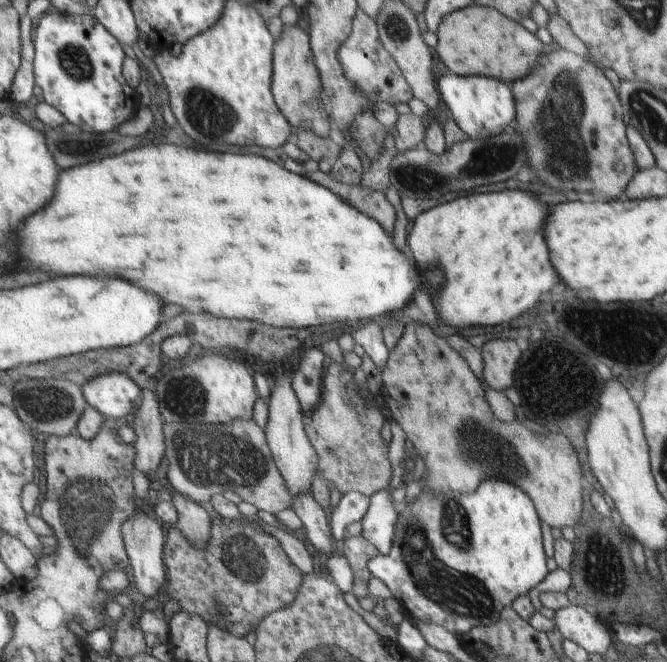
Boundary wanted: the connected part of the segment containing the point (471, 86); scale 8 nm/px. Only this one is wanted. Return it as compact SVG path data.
M447 73L437 80L437 94L445 108L449 110L455 124L471 139L486 139L501 134L510 128L517 115L517 102L513 90L503 82L489 76L459 76Z

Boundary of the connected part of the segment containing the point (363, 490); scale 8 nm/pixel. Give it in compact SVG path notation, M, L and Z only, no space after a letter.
M329 361L326 375L323 376L321 402L309 412L306 432L315 452L318 452L319 478L325 483L335 484L341 495L355 491L370 497L376 492L383 492L391 468L385 458L385 444L379 440L383 418L373 404L369 410L369 406L357 394L352 375L352 370L344 364Z

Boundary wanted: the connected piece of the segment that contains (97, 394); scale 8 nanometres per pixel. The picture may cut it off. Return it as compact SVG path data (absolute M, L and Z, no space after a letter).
M132 371L128 374L109 372L109 374L103 374L103 376L97 376L97 378L87 381L83 388L88 404L91 404L93 408L99 408L105 416L109 416L109 418L114 420L119 420L123 416L129 416L135 410L135 404L137 404L137 400L141 398L142 394L139 384L133 382L134 376L135 374Z

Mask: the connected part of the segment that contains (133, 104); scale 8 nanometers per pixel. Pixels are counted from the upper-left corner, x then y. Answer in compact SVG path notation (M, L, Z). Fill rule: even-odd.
M55 10L46 13L37 21L35 31L36 57L34 69L36 84L42 90L44 100L66 116L71 124L76 124L85 133L108 133L117 131L121 124L134 118L138 107L135 88L129 86L123 74L123 62L127 58L121 42L115 38L102 21L90 13L87 15L67 14Z

